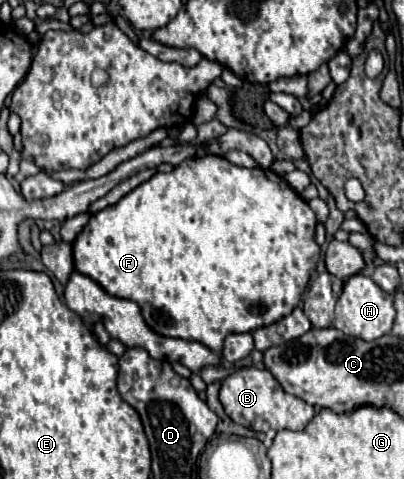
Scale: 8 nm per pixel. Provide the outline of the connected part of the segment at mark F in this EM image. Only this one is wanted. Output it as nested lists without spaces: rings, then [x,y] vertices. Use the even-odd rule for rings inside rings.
[[[206,155],[204,159],[186,159],[174,171],[170,173],[156,173],[142,185],[138,185],[134,191],[124,195],[116,205],[110,205],[94,215],[90,215],[88,225],[82,229],[82,233],[76,237],[72,243],[72,255],[74,255],[74,269],[92,281],[96,281],[106,293],[112,297],[120,299],[130,299],[138,303],[142,317],[146,325],[164,337],[176,337],[176,339],[186,339],[186,341],[198,341],[212,349],[214,353],[222,351],[224,337],[230,333],[248,333],[256,331],[260,327],[272,325],[274,321],[290,315],[296,305],[302,299],[302,293],[310,281],[312,271],[316,269],[318,257],[320,257],[320,247],[314,241],[314,227],[316,227],[316,215],[308,207],[308,203],[272,169],[244,169],[228,163],[226,159],[218,155]]]

